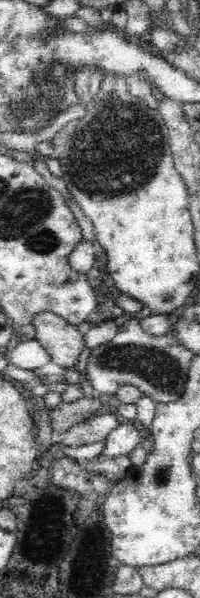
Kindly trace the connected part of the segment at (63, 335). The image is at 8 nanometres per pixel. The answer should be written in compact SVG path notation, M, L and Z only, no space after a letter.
M46 310L36 313L31 324L36 326L36 341L50 355L48 366L56 368L60 374L62 370L72 370L87 346L78 325L69 324L60 316Z

